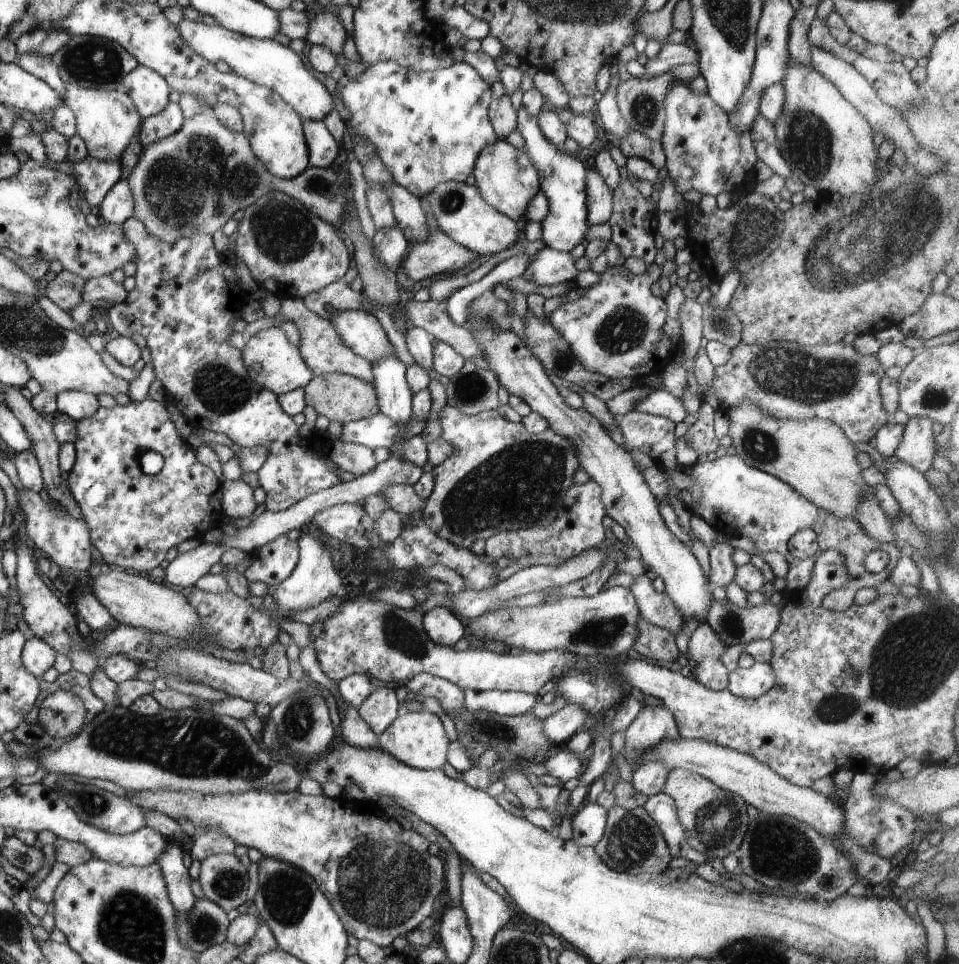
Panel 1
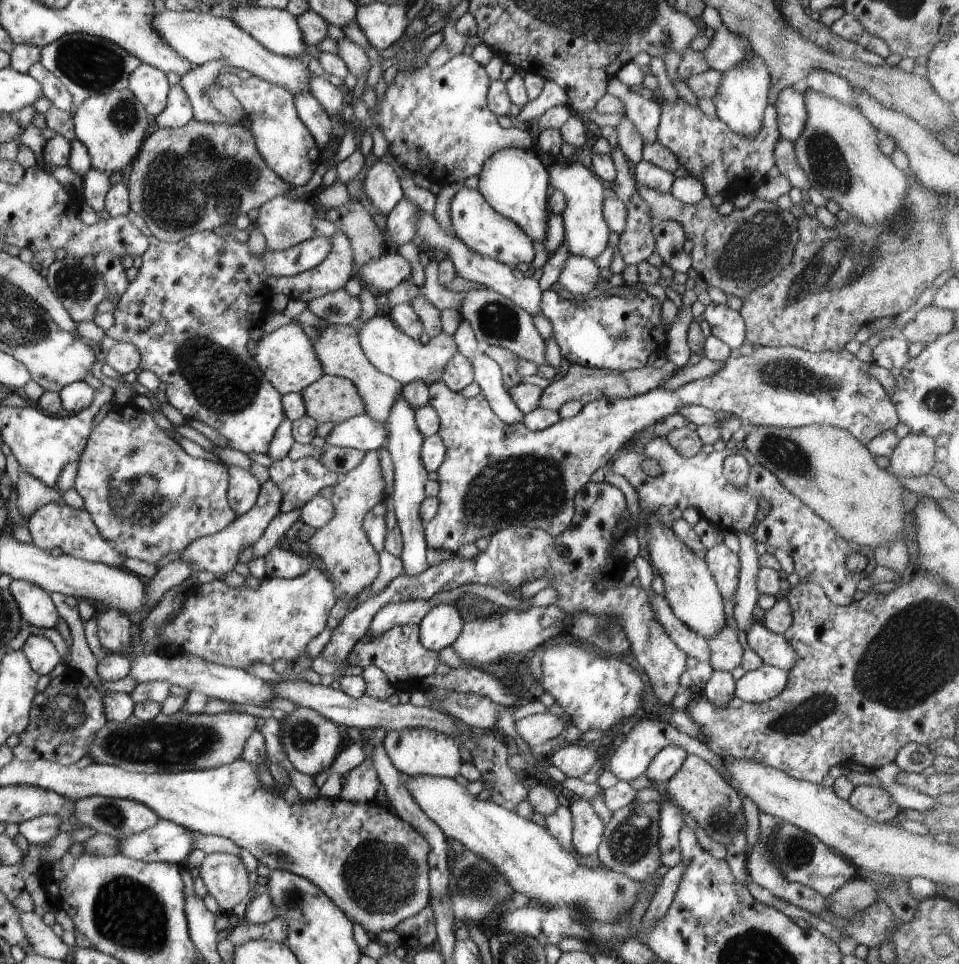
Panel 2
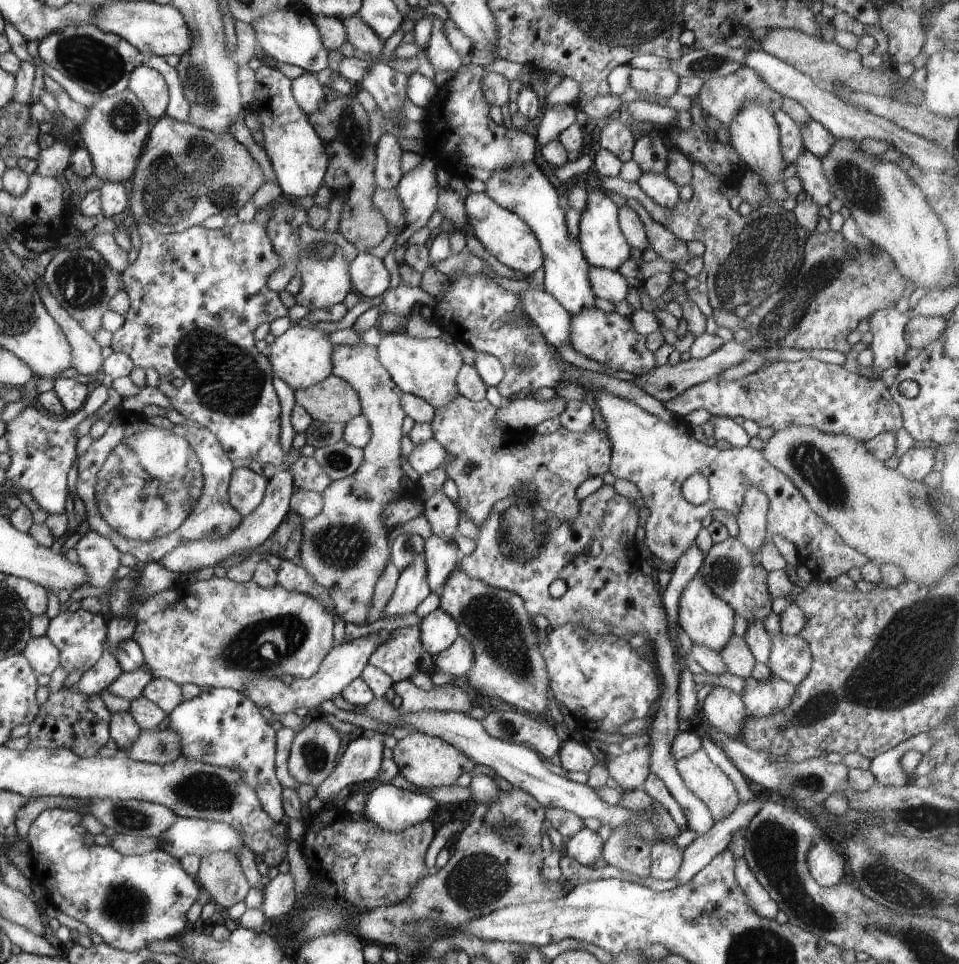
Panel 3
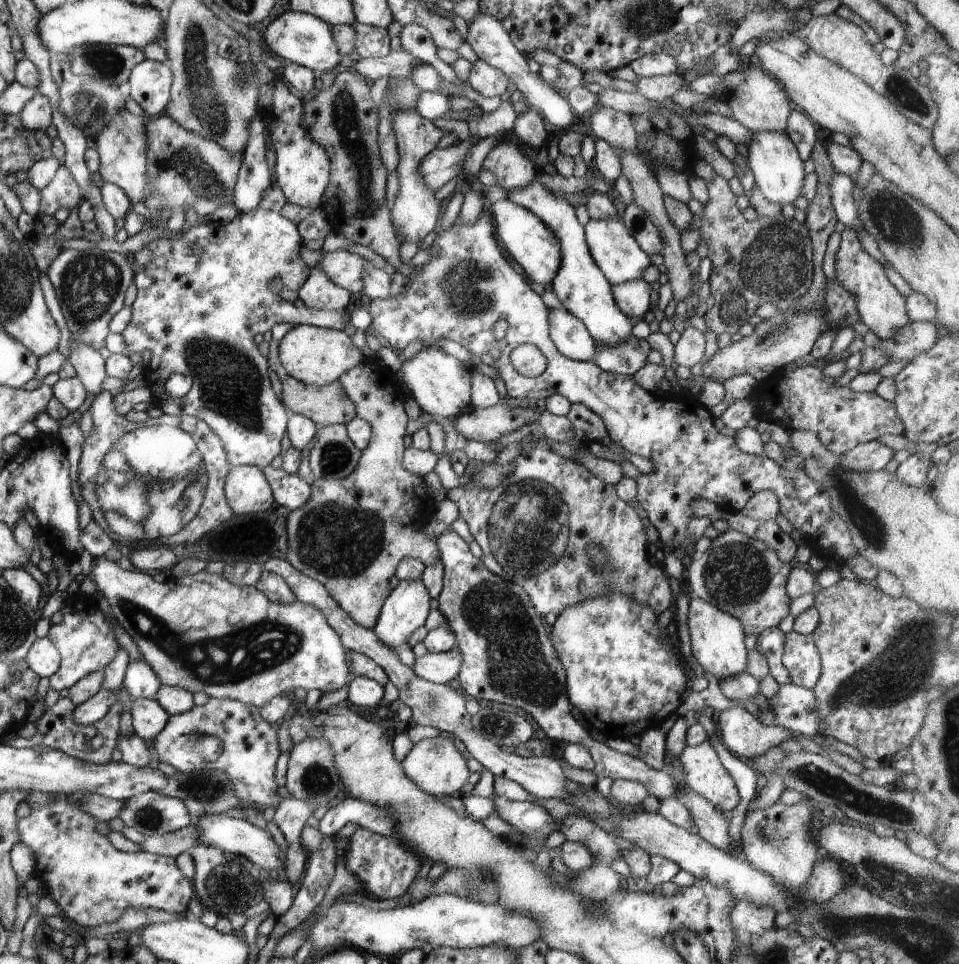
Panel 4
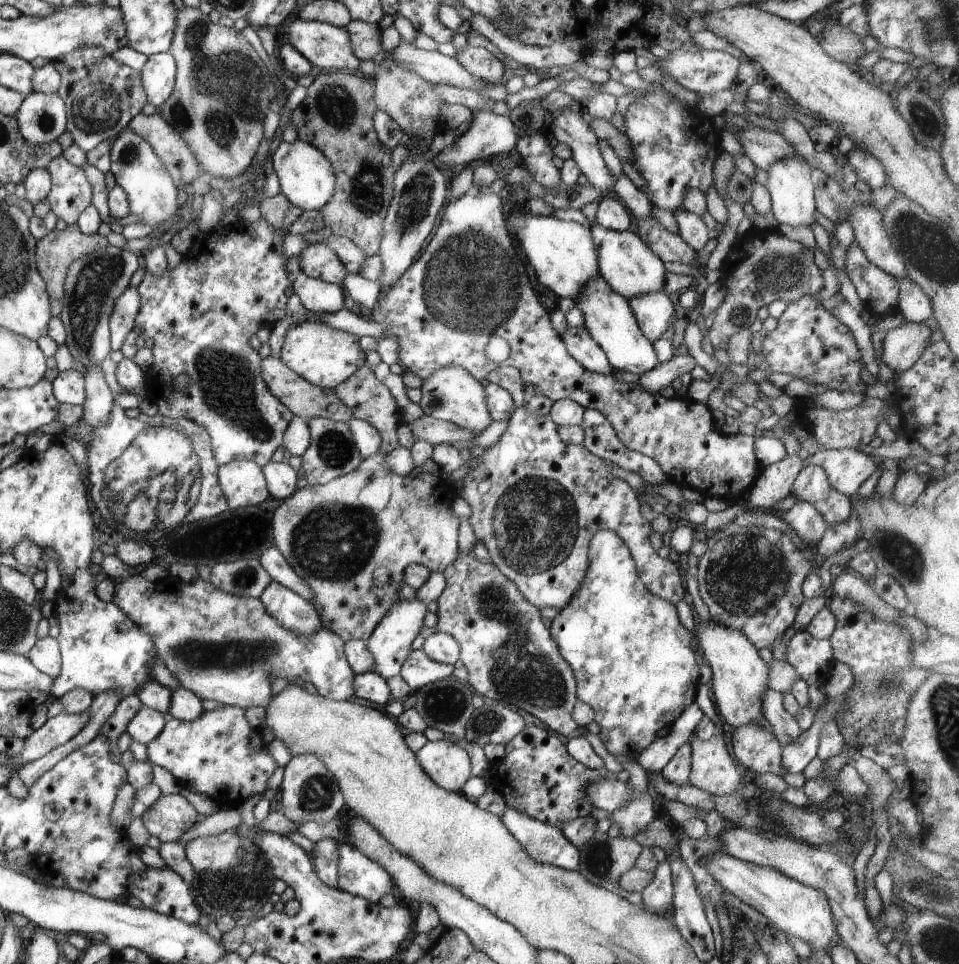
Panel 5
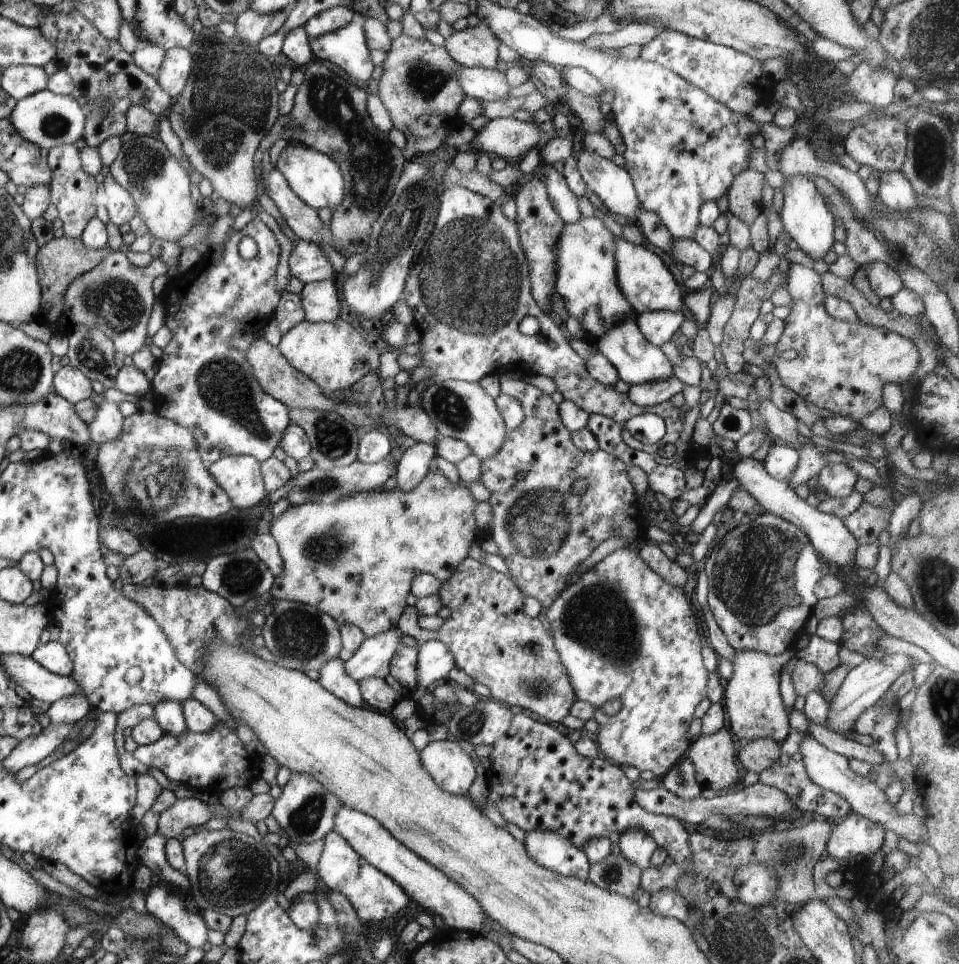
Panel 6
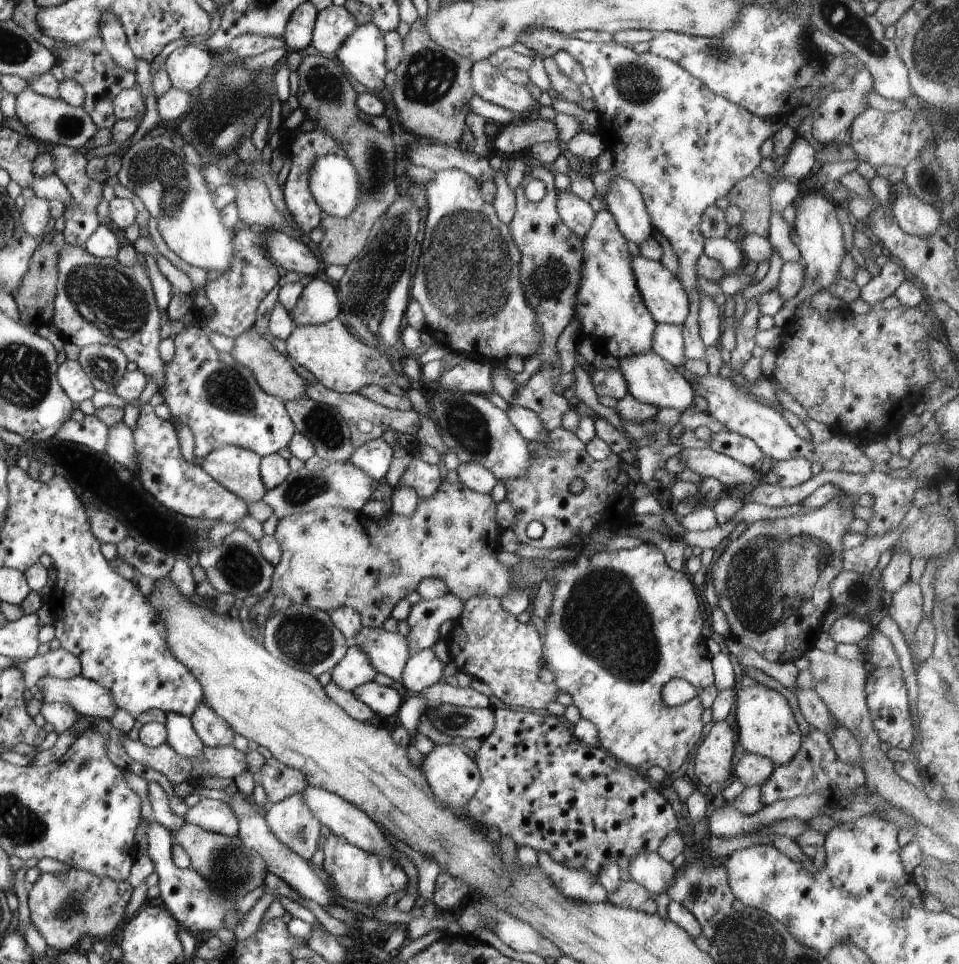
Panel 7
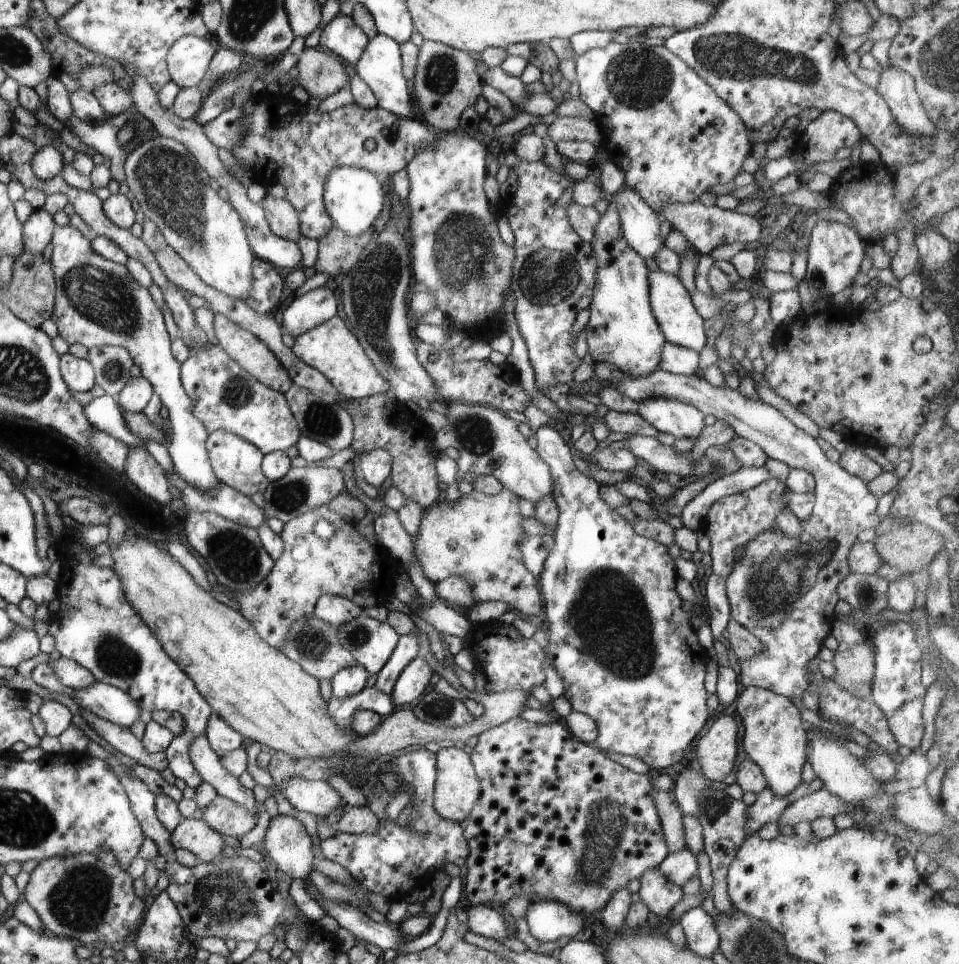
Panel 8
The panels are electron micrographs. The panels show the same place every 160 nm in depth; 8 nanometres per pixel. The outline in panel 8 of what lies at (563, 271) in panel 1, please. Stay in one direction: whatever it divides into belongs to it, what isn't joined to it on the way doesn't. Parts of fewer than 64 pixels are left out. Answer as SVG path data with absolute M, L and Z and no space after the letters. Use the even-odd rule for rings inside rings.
M666 341L660 356L659 369L686 376L700 372L699 354L695 350Z

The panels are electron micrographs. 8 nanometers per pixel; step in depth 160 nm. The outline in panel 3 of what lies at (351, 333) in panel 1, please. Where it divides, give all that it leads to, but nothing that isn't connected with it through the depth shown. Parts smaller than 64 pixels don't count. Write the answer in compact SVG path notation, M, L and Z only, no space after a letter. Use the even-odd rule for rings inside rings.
M404 331L381 332L372 342L376 347L380 364L387 368L394 384L403 393L415 394L434 408L446 406L452 399L460 396L455 380L464 360L455 343L448 344L440 337L413 338Z

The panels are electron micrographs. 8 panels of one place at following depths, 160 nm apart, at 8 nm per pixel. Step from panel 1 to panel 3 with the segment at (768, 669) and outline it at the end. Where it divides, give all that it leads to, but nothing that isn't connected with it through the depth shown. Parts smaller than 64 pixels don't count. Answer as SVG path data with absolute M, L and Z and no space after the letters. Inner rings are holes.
M770 675L765 681L745 679L746 684L741 694L750 716L766 716L786 708L796 694L796 687L778 675Z

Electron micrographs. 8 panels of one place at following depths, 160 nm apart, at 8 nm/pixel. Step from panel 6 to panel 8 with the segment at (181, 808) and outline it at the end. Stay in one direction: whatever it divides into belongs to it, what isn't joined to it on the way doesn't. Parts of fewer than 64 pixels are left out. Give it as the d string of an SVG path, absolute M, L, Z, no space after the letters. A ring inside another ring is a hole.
M218 795L197 817L221 835L240 840L256 826L258 815L250 814L242 805Z

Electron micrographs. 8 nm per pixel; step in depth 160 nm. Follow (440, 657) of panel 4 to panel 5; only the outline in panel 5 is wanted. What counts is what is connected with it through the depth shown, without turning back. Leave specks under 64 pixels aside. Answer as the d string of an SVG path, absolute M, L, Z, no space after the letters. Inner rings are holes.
M422 649L412 651L402 665L399 675L409 684L411 690L435 680L448 679L454 672L454 665L433 661Z

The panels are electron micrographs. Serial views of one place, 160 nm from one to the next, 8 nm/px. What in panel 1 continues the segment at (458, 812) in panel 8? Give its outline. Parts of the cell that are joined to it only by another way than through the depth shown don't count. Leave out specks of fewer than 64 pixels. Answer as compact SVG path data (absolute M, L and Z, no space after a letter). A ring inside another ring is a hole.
M423 708L420 711L408 711L403 716L397 716L394 722L382 734L379 734L379 748L384 749L388 754L391 754L397 761L403 762L408 766L413 766L417 769L442 769L446 764L446 753L448 743L450 742L446 737L446 732L442 726L442 721L438 715Z

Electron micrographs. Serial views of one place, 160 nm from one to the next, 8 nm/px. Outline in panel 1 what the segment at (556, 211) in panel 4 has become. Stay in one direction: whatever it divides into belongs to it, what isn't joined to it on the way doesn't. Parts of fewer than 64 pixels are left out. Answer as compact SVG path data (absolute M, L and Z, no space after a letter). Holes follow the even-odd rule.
M500 140L485 146L475 160L472 174L474 174L476 188L484 200L520 224L524 221L529 202L541 188L540 173L536 170L529 155L526 154L524 148L518 150L508 141Z

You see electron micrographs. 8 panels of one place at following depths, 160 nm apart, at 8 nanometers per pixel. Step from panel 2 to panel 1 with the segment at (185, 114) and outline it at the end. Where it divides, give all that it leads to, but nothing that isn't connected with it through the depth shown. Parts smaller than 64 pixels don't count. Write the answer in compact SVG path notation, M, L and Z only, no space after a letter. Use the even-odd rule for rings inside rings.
M168 103L168 106L157 115L143 119L138 132L138 140L142 147L174 134L185 121L179 104Z

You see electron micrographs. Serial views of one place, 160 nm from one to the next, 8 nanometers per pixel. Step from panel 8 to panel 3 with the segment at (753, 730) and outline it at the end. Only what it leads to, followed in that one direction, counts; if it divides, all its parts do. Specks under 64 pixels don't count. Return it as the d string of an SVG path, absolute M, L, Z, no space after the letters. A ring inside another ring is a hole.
M700 571L687 582L677 604L677 624L688 634L690 640L718 652L727 647L734 634L734 615L734 610L705 583Z

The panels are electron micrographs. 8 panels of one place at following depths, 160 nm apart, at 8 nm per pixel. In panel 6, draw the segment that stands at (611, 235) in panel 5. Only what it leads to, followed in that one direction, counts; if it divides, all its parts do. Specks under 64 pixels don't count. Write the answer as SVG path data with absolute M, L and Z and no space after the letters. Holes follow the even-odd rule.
M624 237L615 238L613 252L616 259L617 283L636 313L666 309L685 311L682 292L660 256L645 245L627 241Z

